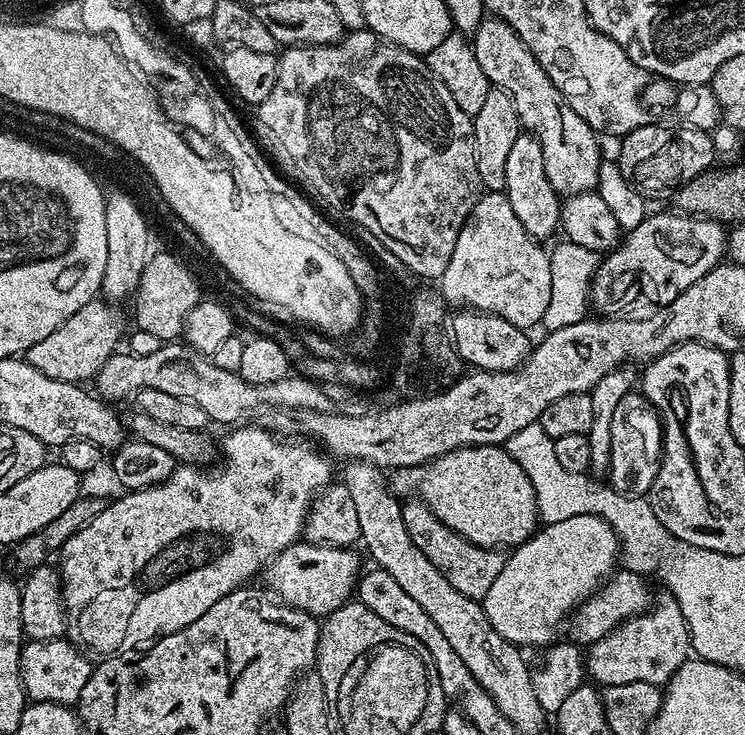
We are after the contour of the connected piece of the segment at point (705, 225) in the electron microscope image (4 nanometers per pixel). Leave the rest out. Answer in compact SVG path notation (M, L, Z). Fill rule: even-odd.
M679 210L656 212L645 215L638 226L627 229L621 243L607 253L597 263L592 279L590 304L604 318L627 318L641 320L652 315L657 308L670 306L678 294L690 290L698 278L702 278L726 256L726 228L719 220L710 220L706 216L689 216Z

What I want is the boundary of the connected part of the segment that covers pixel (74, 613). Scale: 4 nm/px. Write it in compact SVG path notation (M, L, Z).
M248 426L233 427L229 431L232 433L224 440L224 456L228 459L224 468L216 468L213 472L207 472L207 467L204 466L178 466L160 484L149 488L128 490L123 493L124 497L121 500L113 499L108 508L102 510L98 518L94 518L94 522L78 530L78 534L74 534L64 543L64 547L58 553L58 559L60 559L58 580L62 585L64 615L68 617L66 636L73 644L89 653L101 652L99 655L104 658L117 654L128 654L141 646L151 645L162 636L169 636L190 626L190 622L198 622L198 618L202 618L202 614L206 614L206 610L210 610L210 606L214 606L218 598L226 598L235 588L245 587L251 581L248 579L256 571L257 575L275 556L282 550L286 550L286 546L295 544L301 539L304 519L308 508L312 505L312 497L319 489L327 488L333 479L332 468L328 465L329 457L321 454L311 443L303 439L292 438L289 439L292 441L287 444L284 441L287 439L273 434L267 427L264 427L265 429L244 427Z

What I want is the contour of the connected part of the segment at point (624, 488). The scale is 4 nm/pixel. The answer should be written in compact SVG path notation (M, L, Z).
M633 390L618 402L614 418L610 422L610 462L606 480L611 487L628 496L644 496L651 492L654 478L660 469L664 450L664 434L660 413L644 397L643 391Z

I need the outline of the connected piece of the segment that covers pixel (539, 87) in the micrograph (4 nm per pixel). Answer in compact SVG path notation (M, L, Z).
M485 18L475 30L470 43L474 50L474 58L478 58L478 66L482 66L482 74L486 74L489 85L494 88L501 88L506 94L512 96L514 110L518 110L521 129L527 130L531 135L538 138L538 146L542 146L542 162L546 162L546 178L550 178L550 186L554 188L557 194L562 198L577 196L583 192L593 191L600 182L600 166L602 157L600 157L600 144L597 133L593 132L592 127L566 102L562 90L550 82L550 74L542 70L542 66L530 54L526 42L506 26L506 22L495 18Z

